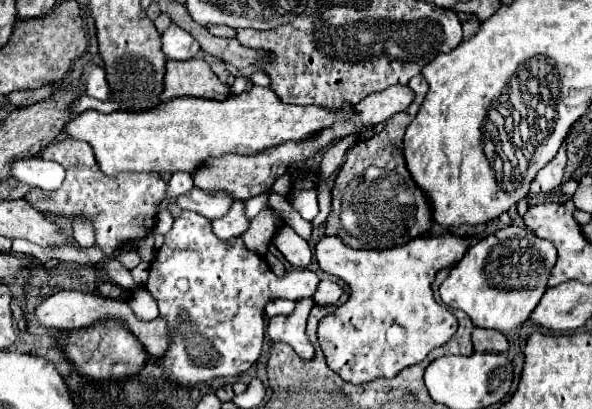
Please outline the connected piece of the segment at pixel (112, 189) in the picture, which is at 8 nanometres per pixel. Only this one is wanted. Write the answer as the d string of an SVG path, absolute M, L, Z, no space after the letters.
M65 138L61 142L49 144L43 152L45 160L59 162L67 176L57 192L43 194L39 188L33 188L27 198L29 204L35 206L39 212L49 214L55 212L57 216L67 218L69 222L73 216L83 214L93 222L95 228L95 246L99 246L105 254L113 254L119 246L141 240L143 236L151 234L155 228L155 210L165 194L167 184L161 180L159 174L117 174L117 176L105 176L97 160L93 156L93 150L89 144Z

